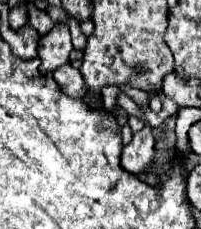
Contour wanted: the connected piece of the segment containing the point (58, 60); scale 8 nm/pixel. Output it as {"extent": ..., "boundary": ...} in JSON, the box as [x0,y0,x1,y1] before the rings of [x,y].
{"extent":[38,24,72,74],"boundary":[[[56,24],[50,34],[42,36],[38,40],[38,58],[42,60],[40,72],[42,74],[52,74],[56,68],[68,64],[68,56],[72,52],[72,42],[70,42],[70,32],[68,26]]]}

